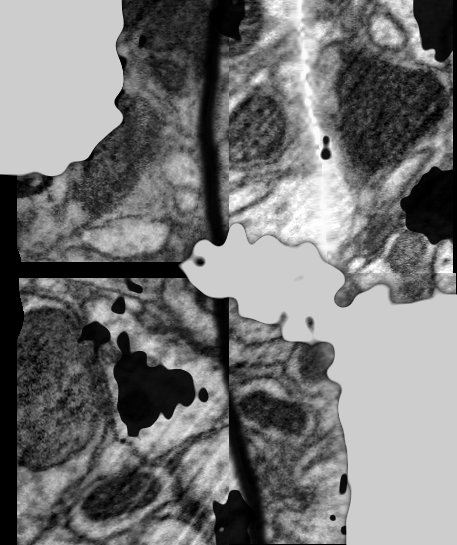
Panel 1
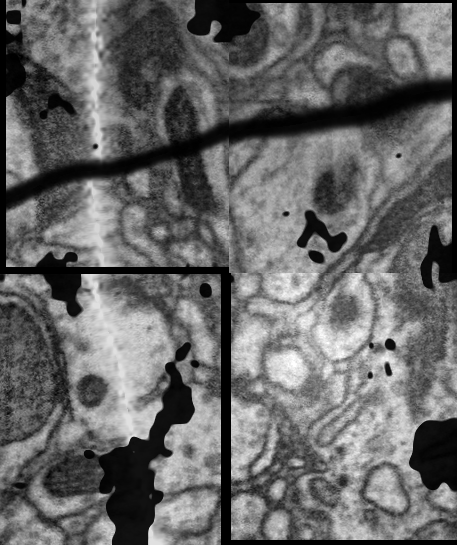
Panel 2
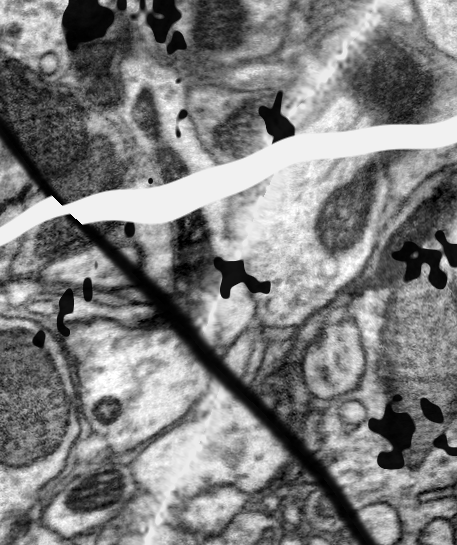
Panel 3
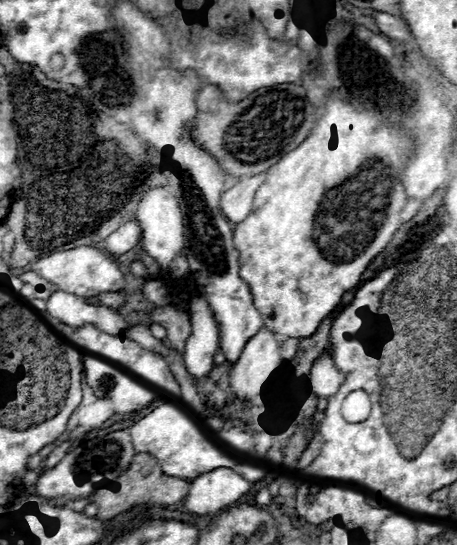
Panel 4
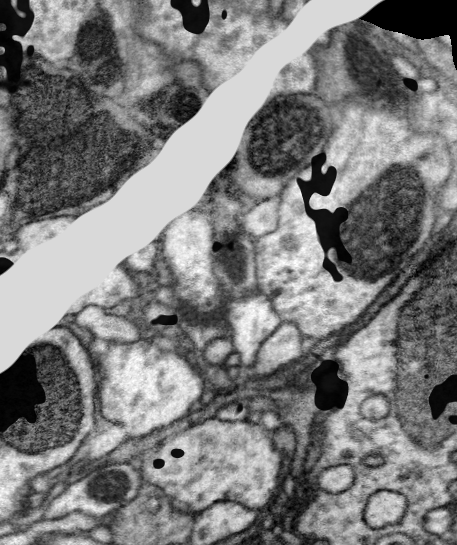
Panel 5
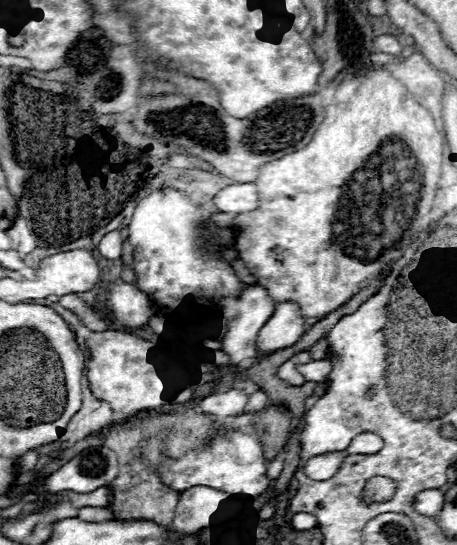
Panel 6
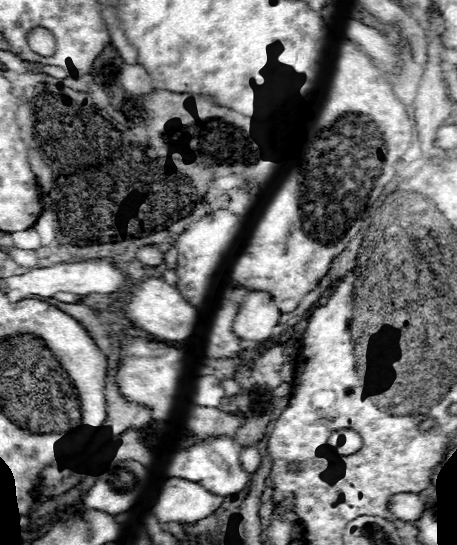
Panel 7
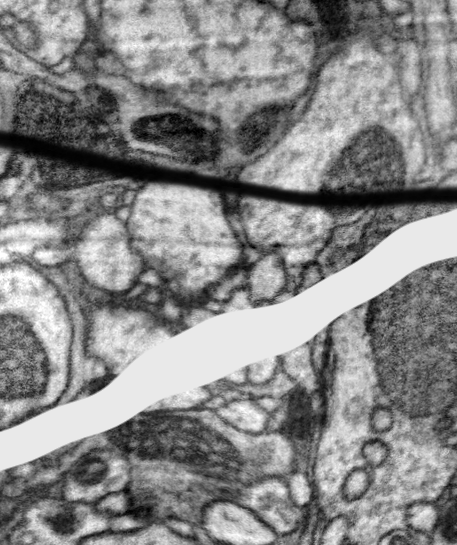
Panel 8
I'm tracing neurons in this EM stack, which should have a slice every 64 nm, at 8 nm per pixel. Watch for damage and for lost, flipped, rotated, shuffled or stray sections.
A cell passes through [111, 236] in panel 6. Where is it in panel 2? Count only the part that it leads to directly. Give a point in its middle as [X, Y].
[139, 180]

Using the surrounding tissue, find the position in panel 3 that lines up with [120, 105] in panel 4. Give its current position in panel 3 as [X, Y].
[108, 105]

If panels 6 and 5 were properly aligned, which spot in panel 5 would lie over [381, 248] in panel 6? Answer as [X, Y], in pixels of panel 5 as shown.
[387, 266]

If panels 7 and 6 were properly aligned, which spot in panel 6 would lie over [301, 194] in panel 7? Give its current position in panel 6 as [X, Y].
[340, 212]

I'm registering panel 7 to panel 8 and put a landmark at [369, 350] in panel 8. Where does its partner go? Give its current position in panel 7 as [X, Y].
[344, 348]

